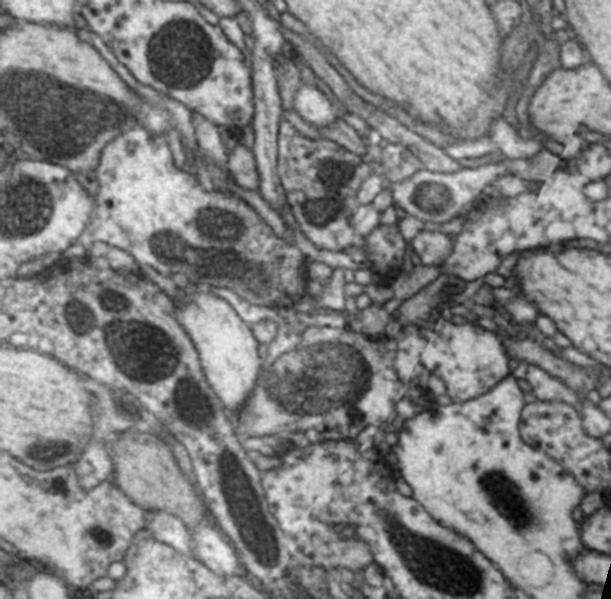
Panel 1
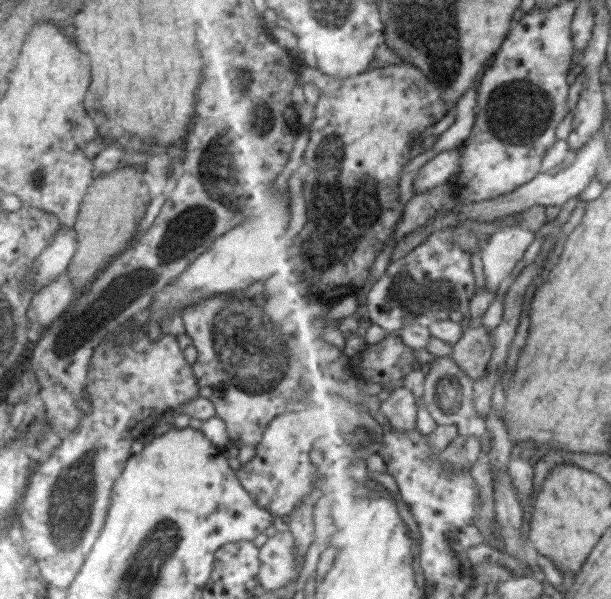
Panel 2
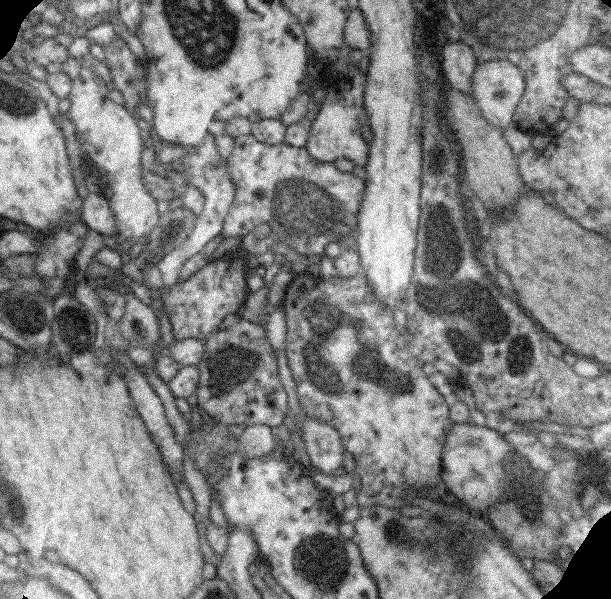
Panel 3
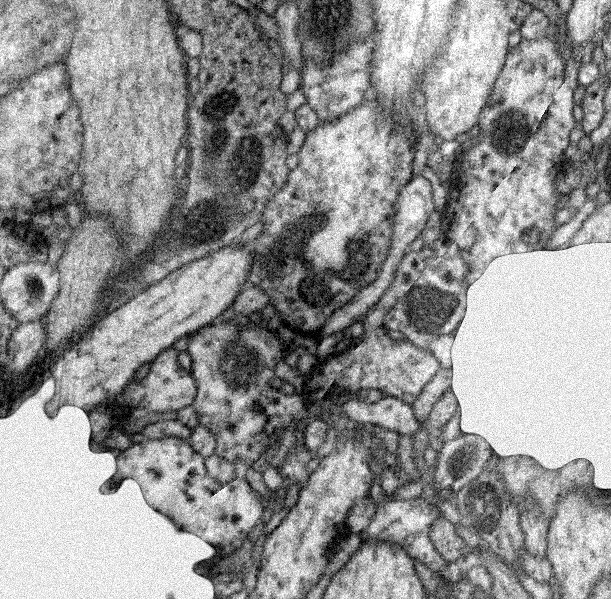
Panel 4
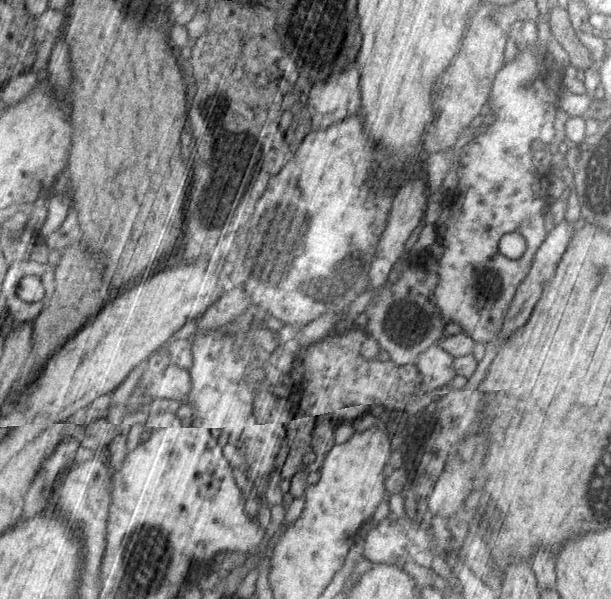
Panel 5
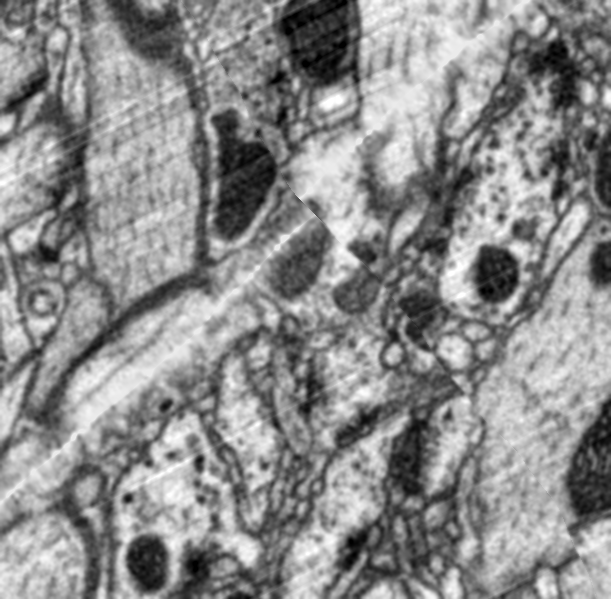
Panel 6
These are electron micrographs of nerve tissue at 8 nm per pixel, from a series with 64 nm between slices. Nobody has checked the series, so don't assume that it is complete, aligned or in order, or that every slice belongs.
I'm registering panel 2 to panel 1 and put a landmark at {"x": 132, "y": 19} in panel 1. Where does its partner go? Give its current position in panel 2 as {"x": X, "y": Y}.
{"x": 540, "y": 55}

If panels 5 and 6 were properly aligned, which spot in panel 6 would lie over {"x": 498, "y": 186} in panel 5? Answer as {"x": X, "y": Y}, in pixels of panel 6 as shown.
{"x": 510, "y": 170}

